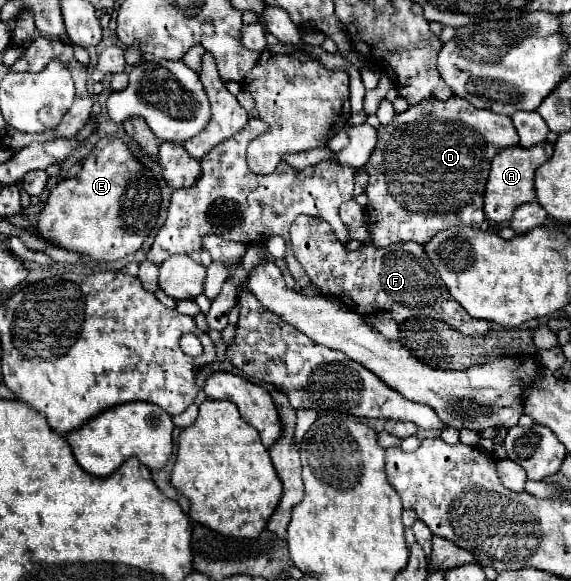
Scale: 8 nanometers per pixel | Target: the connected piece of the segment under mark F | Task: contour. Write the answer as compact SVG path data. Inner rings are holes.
M301 215L291 225L291 245L297 261L305 267L313 285L323 293L339 297L347 307L359 315L371 315L387 311L397 323L411 317L433 317L445 321L449 327L463 335L485 335L491 329L489 321L473 319L453 301L443 285L437 269L427 259L419 243L393 243L389 247L363 247L347 251L331 231L331 225L323 219Z

